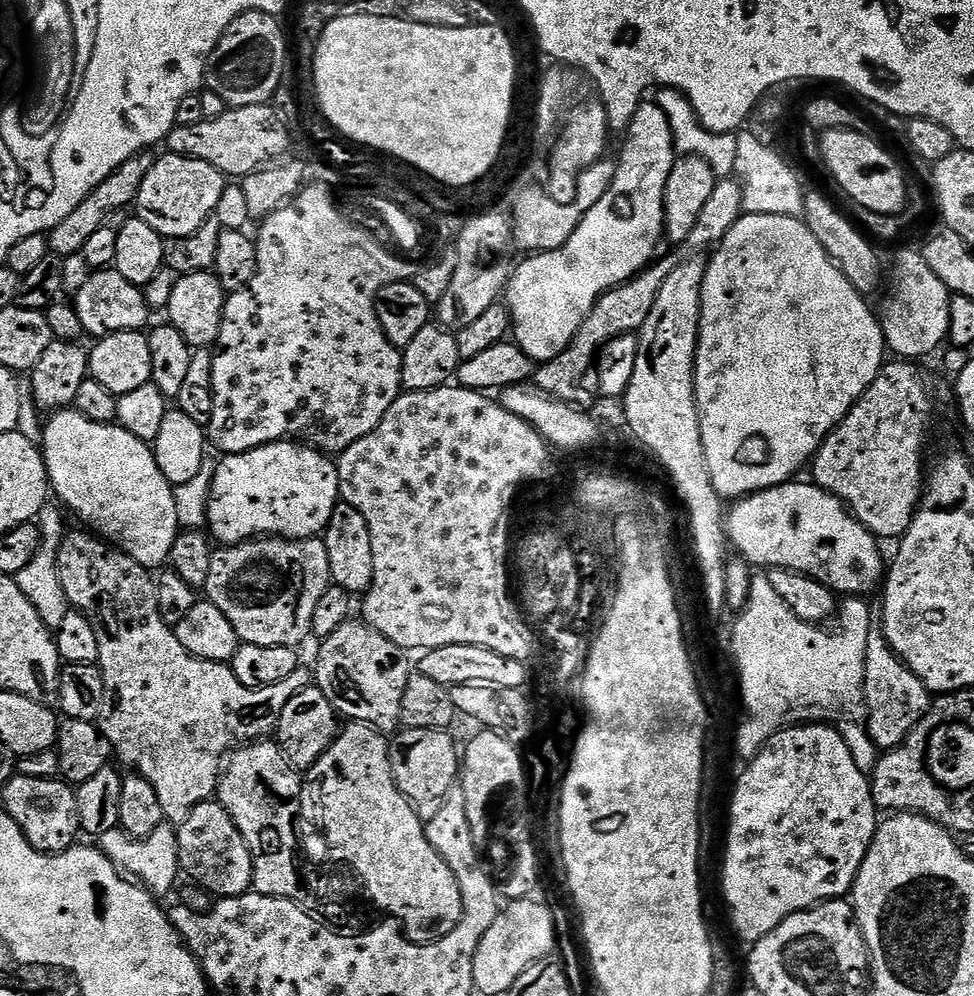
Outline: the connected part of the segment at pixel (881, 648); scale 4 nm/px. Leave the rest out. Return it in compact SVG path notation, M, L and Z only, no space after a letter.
M874 626L866 638L864 659L864 707L869 738L877 749L891 750L898 747L914 730L917 722L928 711L930 693L926 685L898 658L896 651L884 636L884 629Z

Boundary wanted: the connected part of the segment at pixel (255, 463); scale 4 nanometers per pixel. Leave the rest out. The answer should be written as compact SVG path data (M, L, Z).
M291 439L276 440L273 444L263 444L242 454L225 455L217 463L208 499L206 528L211 539L224 546L243 544L253 538L305 540L323 533L330 522L330 514L334 514L334 506L339 503L340 469L337 461L315 446Z

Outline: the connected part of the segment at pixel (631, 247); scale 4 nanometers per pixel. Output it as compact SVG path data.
M642 102L636 108L626 135L620 156L616 160L614 182L610 190L602 194L602 202L594 206L580 219L580 225L558 250L529 255L520 265L515 265L506 289L506 303L512 314L514 343L534 362L557 358L570 346L578 334L580 325L605 292L631 280L646 268L657 255L659 240L664 230L664 202L666 180L677 158L674 138L670 130L670 118L654 102Z

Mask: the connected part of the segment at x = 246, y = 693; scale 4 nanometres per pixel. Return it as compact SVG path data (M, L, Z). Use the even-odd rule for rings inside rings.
M88 530L80 531L84 532L69 531L65 535L61 549L58 550L57 570L58 578L61 579L62 590L68 597L69 605L75 611L83 612L85 616L89 616L98 634L98 654L100 655L98 663L102 670L102 678L106 682L106 698L102 698L102 710L98 721L100 732L110 742L115 759L117 761L120 759L122 763L129 764L132 767L129 769L135 770L139 775L146 777L150 786L154 786L154 794L158 794L158 802L162 802L165 821L173 826L178 826L182 822L186 822L186 818L190 814L190 810L194 810L194 806L198 806L204 800L213 799L217 795L222 761L237 745L241 742L256 742L261 738L271 737L275 733L278 702L289 700L298 691L298 688L292 680L283 680L274 686L266 686L265 688L242 686L242 682L238 682L234 670L227 663L219 664L213 660L203 660L190 655L186 646L182 646L182 642L178 642L173 625L166 623L158 610L156 581L153 573L142 567L134 558L127 556L125 552L121 552L119 548L109 544L107 540Z

